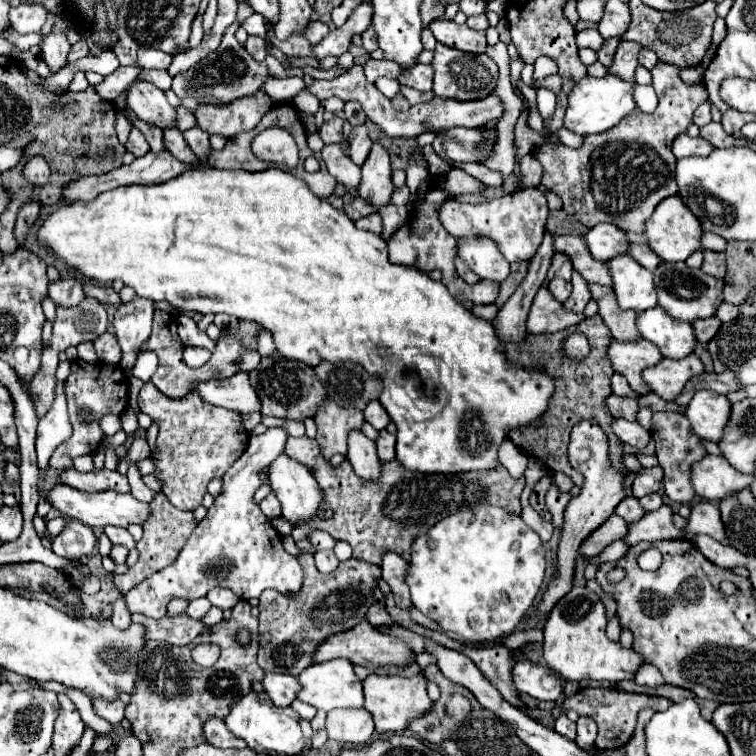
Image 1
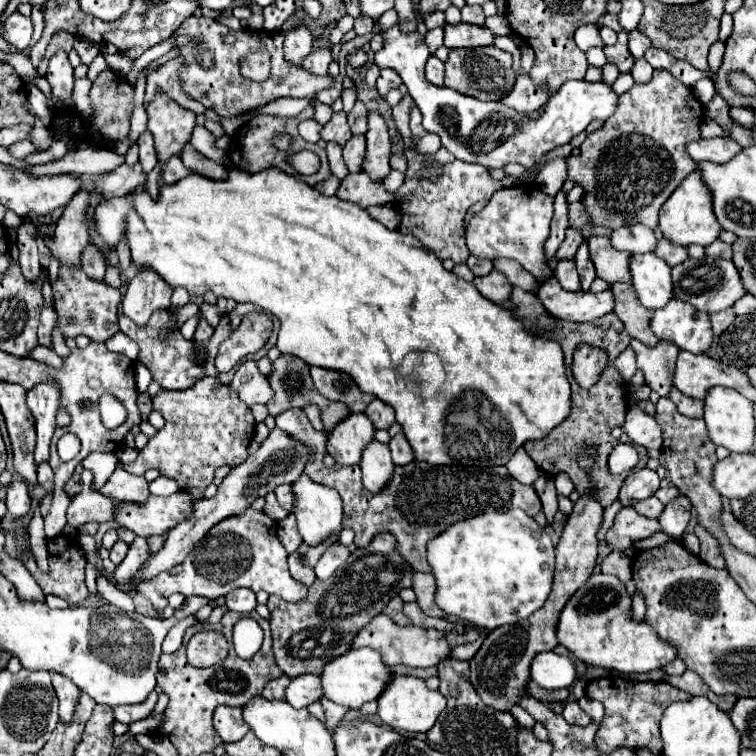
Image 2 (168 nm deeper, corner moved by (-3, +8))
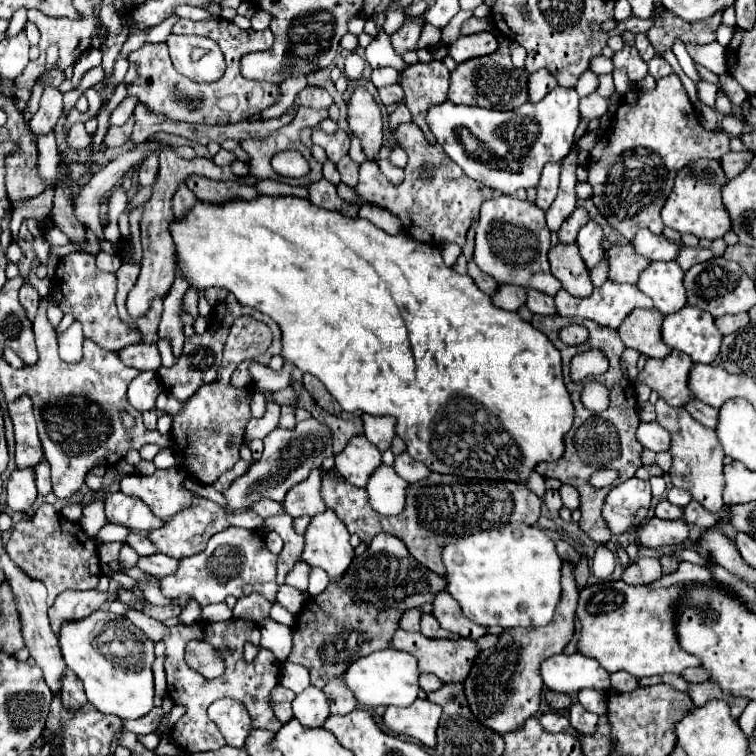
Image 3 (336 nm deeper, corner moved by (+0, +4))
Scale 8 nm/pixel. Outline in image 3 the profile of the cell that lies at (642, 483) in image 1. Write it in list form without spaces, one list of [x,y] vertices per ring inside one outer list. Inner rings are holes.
[[[631,477],[613,487],[605,499],[603,515],[611,533],[627,533],[645,521],[651,505],[651,485],[639,477]]]

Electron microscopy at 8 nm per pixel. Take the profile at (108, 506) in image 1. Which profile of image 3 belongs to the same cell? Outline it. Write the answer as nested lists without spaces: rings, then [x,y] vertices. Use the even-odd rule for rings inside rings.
[[[193,493],[191,505],[183,507],[177,515],[169,517],[163,527],[149,531],[149,541],[157,547],[159,553],[165,553],[165,555],[175,557],[175,559],[183,559],[183,557],[201,553],[211,535],[215,535],[217,531],[223,531],[223,529],[227,529],[231,525],[245,527],[245,529],[257,529],[257,527],[263,525],[263,519],[253,509],[247,509],[245,513],[239,513],[239,515],[225,515],[217,503]]]

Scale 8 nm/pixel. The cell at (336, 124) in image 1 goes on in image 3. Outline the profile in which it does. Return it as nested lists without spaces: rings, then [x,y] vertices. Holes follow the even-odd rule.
[[[321,129],[313,131],[313,143],[323,147],[327,151],[327,157],[331,161],[339,161],[349,151],[349,135],[343,129],[337,129],[335,133],[323,133]]]

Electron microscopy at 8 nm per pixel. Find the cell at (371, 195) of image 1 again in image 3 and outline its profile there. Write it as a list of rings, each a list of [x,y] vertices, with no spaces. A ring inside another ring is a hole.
[[[359,87],[349,99],[349,129],[361,139],[363,153],[369,161],[375,161],[383,143],[383,121],[381,111],[371,93]]]

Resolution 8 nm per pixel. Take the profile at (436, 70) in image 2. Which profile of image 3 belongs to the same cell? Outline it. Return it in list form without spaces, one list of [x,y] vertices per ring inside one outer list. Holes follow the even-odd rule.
[[[441,61],[415,63],[407,67],[401,87],[405,94],[405,105],[413,115],[413,123],[421,127],[429,145],[437,143],[425,123],[425,117],[429,105],[443,103],[447,99],[449,69]]]

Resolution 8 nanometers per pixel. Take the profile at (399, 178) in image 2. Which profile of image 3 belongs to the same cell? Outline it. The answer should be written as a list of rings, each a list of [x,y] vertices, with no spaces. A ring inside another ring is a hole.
[[[379,161],[377,163],[379,165],[379,169],[381,169],[381,173],[391,181],[391,183],[401,183],[403,181],[403,169],[399,169],[399,167],[395,167],[395,165],[391,165],[389,161]]]

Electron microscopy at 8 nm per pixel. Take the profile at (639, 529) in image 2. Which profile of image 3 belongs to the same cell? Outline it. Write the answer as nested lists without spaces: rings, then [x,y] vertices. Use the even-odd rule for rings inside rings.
[[[647,519],[645,523],[633,527],[639,545],[643,547],[677,547],[689,537],[689,527],[683,521],[663,521],[663,519]]]

